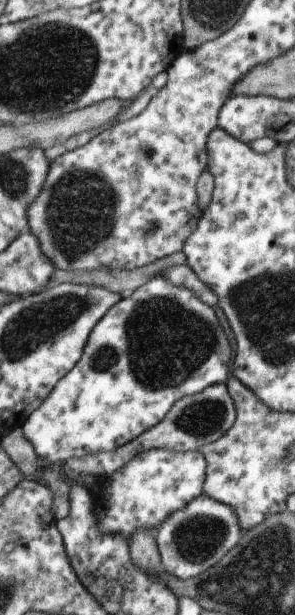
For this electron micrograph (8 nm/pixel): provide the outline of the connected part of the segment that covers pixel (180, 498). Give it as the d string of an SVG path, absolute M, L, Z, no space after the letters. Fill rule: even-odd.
M160 447L137 454L117 472L98 479L100 487L91 495L99 530L121 534L128 543L135 530L156 531L163 520L204 492L206 472L207 460L198 451L176 452Z

